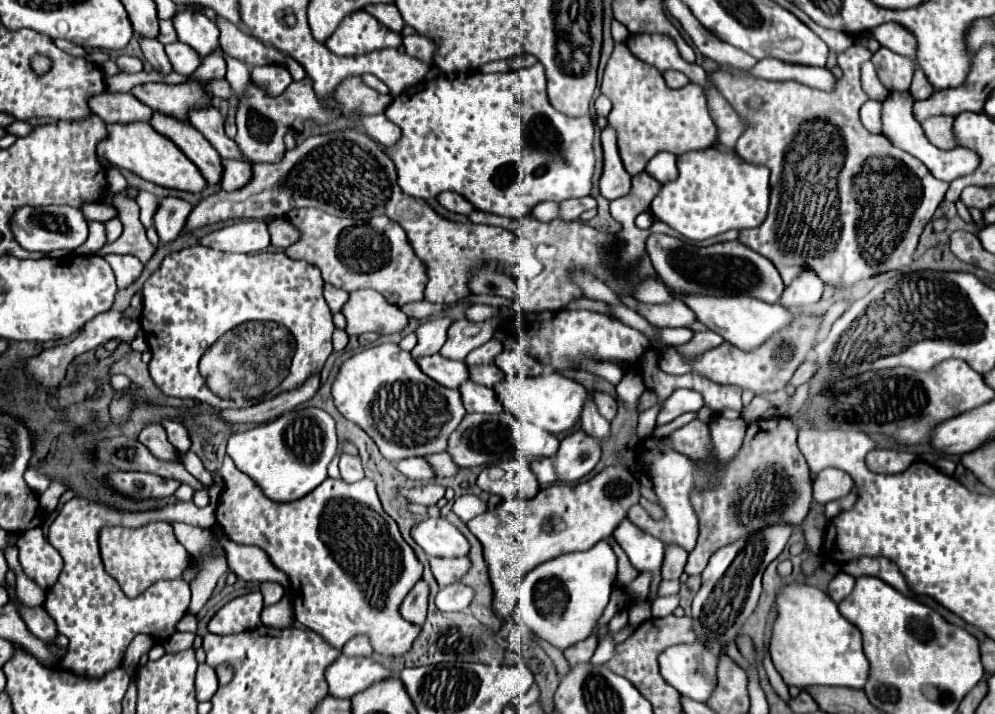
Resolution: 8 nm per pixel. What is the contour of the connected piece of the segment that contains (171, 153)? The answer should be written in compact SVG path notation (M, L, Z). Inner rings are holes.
M135 121L135 123L127 123L127 125L117 125L117 123L107 125L107 139L99 141L97 155L107 159L109 165L119 167L119 169L129 169L135 175L139 175L141 179L157 183L161 187L199 193L207 185L207 181L203 179L199 169L183 155L183 151L179 151L175 147L175 143L171 143L161 133L155 133L149 127L149 123L143 123L143 121Z

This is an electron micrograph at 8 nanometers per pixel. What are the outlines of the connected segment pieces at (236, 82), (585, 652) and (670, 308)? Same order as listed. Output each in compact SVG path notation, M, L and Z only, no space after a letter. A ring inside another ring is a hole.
M225 57L227 59L227 75L225 79L231 83L231 89L237 93L237 97L243 95L247 81L249 81L249 67L243 61L237 61L233 57Z
M593 633L585 641L579 641L573 647L565 649L563 655L569 661L569 667L575 667L575 663L587 663L591 659L591 655L595 653L595 647L597 647L597 633Z
M673 299L669 303L661 303L661 305L639 303L637 313L641 317L645 317L655 327L685 327L695 321L693 311L679 299Z

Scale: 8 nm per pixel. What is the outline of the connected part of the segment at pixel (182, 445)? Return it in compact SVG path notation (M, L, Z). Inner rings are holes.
M163 419L161 425L163 425L165 431L167 431L169 443L171 443L177 451L189 451L191 441L189 441L189 437L187 437L187 429L185 429L181 423L171 421L171 419Z

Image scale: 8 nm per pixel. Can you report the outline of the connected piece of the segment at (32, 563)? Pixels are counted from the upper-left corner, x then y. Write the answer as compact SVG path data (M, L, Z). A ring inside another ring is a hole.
M31 529L19 535L19 561L25 573L43 589L49 589L63 569L59 551L45 541L41 529Z

